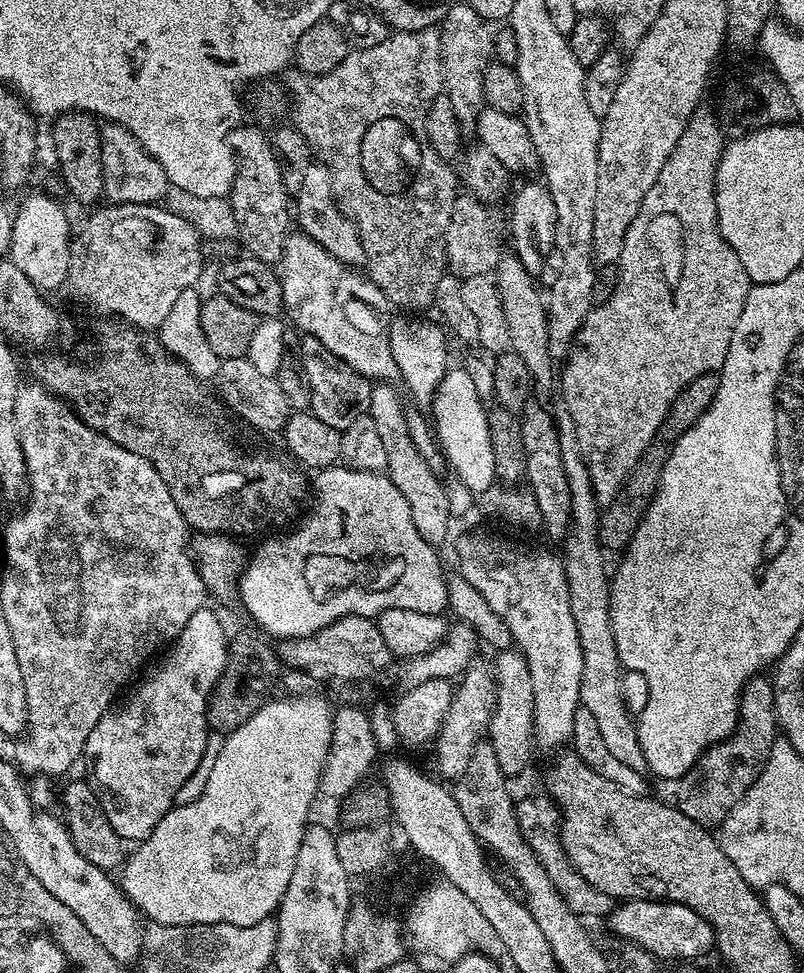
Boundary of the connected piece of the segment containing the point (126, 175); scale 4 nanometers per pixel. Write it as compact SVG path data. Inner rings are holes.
M105 123L102 134L102 174L104 196L117 204L160 204L163 196L170 192L166 170L142 146L142 142L121 124Z

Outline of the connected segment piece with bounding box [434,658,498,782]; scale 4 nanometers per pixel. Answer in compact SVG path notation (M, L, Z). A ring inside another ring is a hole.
M477 658L468 665L463 676L459 677L452 693L450 710L440 727L440 735L435 741L434 749L440 755L439 775L445 781L455 781L470 766L470 758L476 749L478 738L485 735L486 729L492 723L492 714L496 711L497 675L491 663L483 664L483 659ZM448 779L448 780L447 780Z

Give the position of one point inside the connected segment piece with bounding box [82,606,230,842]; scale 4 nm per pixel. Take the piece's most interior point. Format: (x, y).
(142, 750)

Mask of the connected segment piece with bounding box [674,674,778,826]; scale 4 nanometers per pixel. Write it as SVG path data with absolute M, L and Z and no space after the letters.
M764 674L754 676L744 687L744 693L740 695L740 717L731 736L711 744L675 785L674 804L686 818L705 826L723 824L762 774L778 739L776 694L773 681L766 677Z

